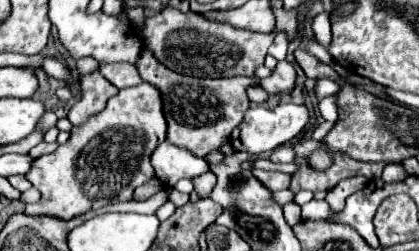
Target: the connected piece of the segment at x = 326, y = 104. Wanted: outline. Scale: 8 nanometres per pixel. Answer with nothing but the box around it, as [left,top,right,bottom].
[318,94,338,122]

